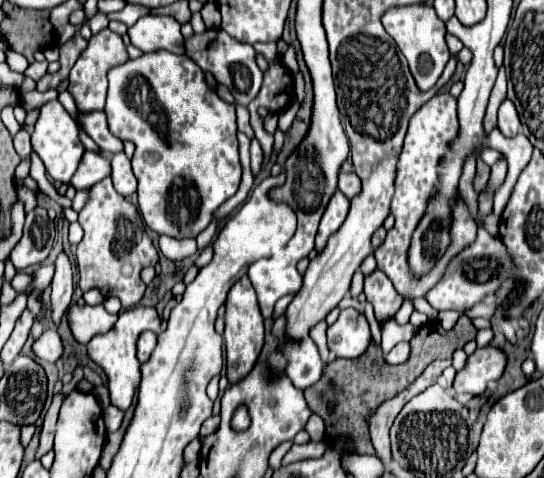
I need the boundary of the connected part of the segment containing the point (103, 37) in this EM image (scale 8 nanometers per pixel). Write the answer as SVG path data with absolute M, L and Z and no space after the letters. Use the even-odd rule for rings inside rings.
M103 29L101 33L93 35L89 39L87 49L81 53L81 57L77 59L77 63L71 69L69 87L67 87L73 93L77 109L81 113L103 111L103 107L105 107L105 93L107 93L107 71L117 67L119 63L127 63L127 61L129 61L129 53L125 49L125 43L123 43L121 35L113 33L111 29Z

